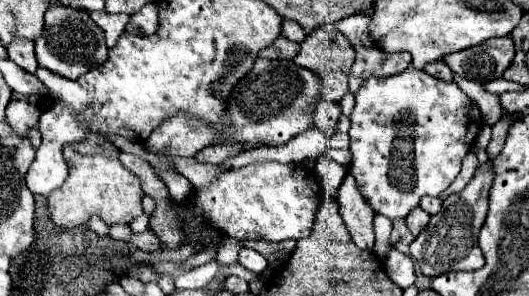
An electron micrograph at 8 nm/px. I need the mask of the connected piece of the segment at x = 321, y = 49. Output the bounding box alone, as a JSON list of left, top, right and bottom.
[295,28,355,102]

